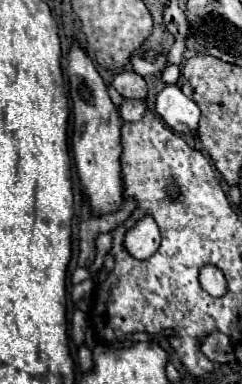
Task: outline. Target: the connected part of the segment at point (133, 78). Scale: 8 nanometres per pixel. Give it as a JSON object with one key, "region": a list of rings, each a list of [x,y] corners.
{"region":[[[121,72],[115,76],[113,86],[117,88],[117,92],[127,98],[127,100],[145,100],[149,94],[147,82],[135,74],[135,72]]]}

